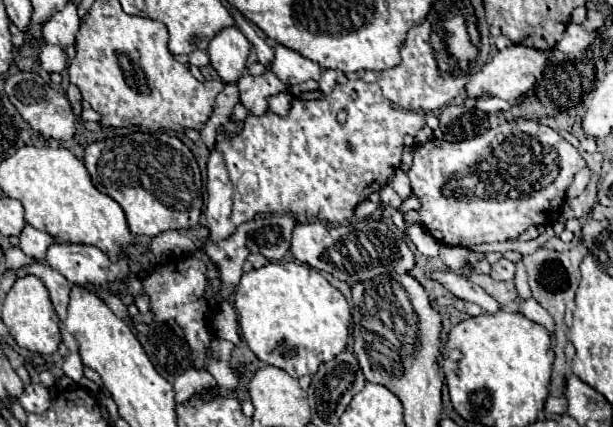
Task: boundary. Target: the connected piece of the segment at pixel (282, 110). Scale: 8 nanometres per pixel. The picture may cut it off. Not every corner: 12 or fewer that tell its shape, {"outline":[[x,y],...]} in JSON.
{"outline":[[287,93],[269,99],[271,111],[279,117],[289,113],[293,95]]}

